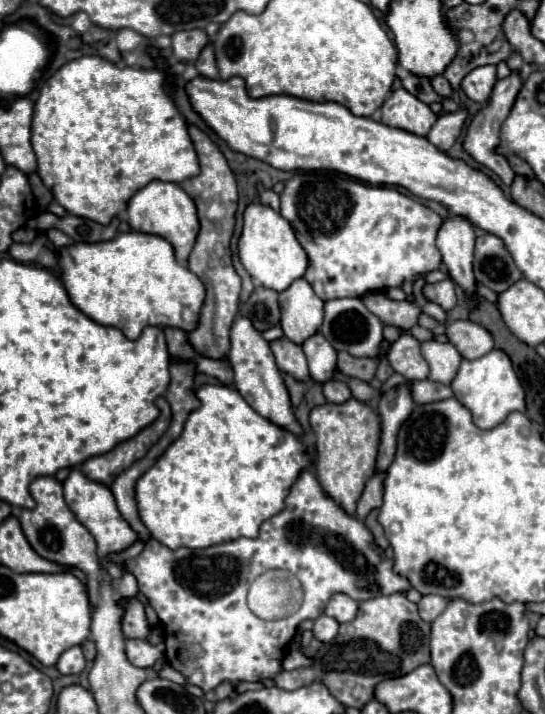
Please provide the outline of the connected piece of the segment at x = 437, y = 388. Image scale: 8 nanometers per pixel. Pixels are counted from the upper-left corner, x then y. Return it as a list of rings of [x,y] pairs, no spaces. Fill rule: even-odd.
[[[430,379],[412,381],[412,395],[416,403],[434,403],[452,397],[452,389],[442,383],[434,383]]]

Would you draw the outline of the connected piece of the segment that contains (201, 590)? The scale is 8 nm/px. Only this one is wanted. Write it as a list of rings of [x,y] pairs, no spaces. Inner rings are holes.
[[[304,469],[298,481],[292,485],[290,495],[286,497],[286,507],[272,519],[264,521],[260,527],[260,535],[256,539],[236,539],[230,543],[206,547],[206,549],[168,549],[156,539],[150,539],[142,553],[134,559],[132,573],[138,579],[140,591],[148,597],[150,605],[158,613],[160,621],[166,625],[166,661],[178,669],[188,683],[198,685],[204,691],[212,691],[222,681],[258,681],[272,679],[282,671],[282,659],[288,651],[288,645],[298,629],[298,625],[306,619],[316,619],[324,613],[328,599],[334,593],[346,593],[356,601],[366,601],[378,595],[406,593],[410,591],[410,583],[406,577],[400,577],[392,571],[392,563],[384,563],[384,551],[376,547],[374,535],[368,527],[356,517],[344,513],[320,487],[312,469]],[[270,569],[286,569],[294,571],[298,581],[302,583],[304,601],[300,609],[288,617],[288,621],[260,621],[250,607],[246,605],[248,585]]]

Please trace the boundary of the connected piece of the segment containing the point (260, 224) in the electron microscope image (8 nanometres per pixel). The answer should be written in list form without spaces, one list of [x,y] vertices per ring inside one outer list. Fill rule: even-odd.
[[[258,203],[248,205],[244,213],[244,229],[238,241],[238,253],[242,265],[252,275],[254,283],[274,289],[278,293],[286,291],[296,279],[304,277],[308,269],[308,255],[296,241],[290,223],[274,209]]]

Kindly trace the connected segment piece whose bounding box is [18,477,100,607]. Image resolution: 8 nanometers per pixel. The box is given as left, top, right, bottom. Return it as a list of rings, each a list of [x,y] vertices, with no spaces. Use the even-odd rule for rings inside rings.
[[[38,477],[32,481],[30,493],[36,501],[36,507],[34,509],[22,509],[20,517],[18,517],[28,543],[32,545],[32,549],[40,557],[54,561],[54,563],[60,563],[60,565],[66,565],[66,567],[80,569],[86,575],[92,607],[98,605],[100,561],[98,561],[98,553],[96,553],[96,541],[90,535],[90,531],[68,509],[64,495],[62,495],[62,483],[58,483],[54,477]]]

